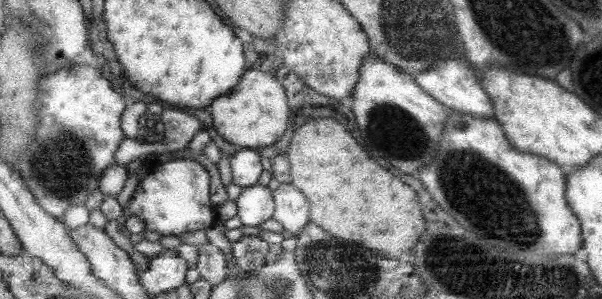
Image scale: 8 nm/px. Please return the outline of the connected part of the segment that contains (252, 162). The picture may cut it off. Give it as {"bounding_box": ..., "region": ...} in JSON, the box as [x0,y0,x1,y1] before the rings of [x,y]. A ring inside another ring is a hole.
{"bounding_box":[231,148,264,188],"region":[[[242,148],[231,157],[234,184],[240,185],[242,188],[258,184],[258,179],[264,171],[260,156],[261,153],[257,149]]]}

